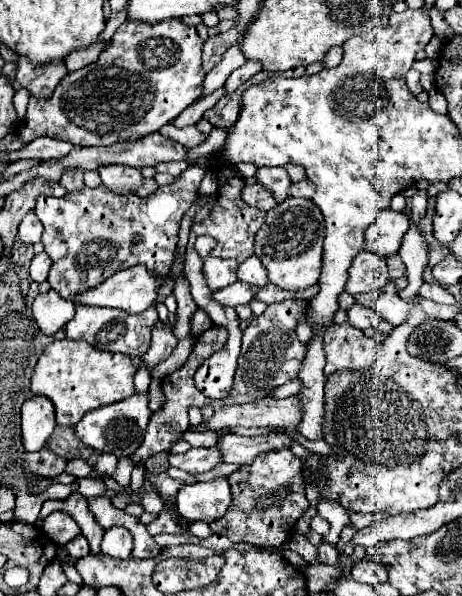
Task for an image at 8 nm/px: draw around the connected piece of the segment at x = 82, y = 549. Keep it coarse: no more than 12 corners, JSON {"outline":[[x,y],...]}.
{"outline":[[78,535],[66,545],[72,557],[86,557],[90,553],[88,539]]}

